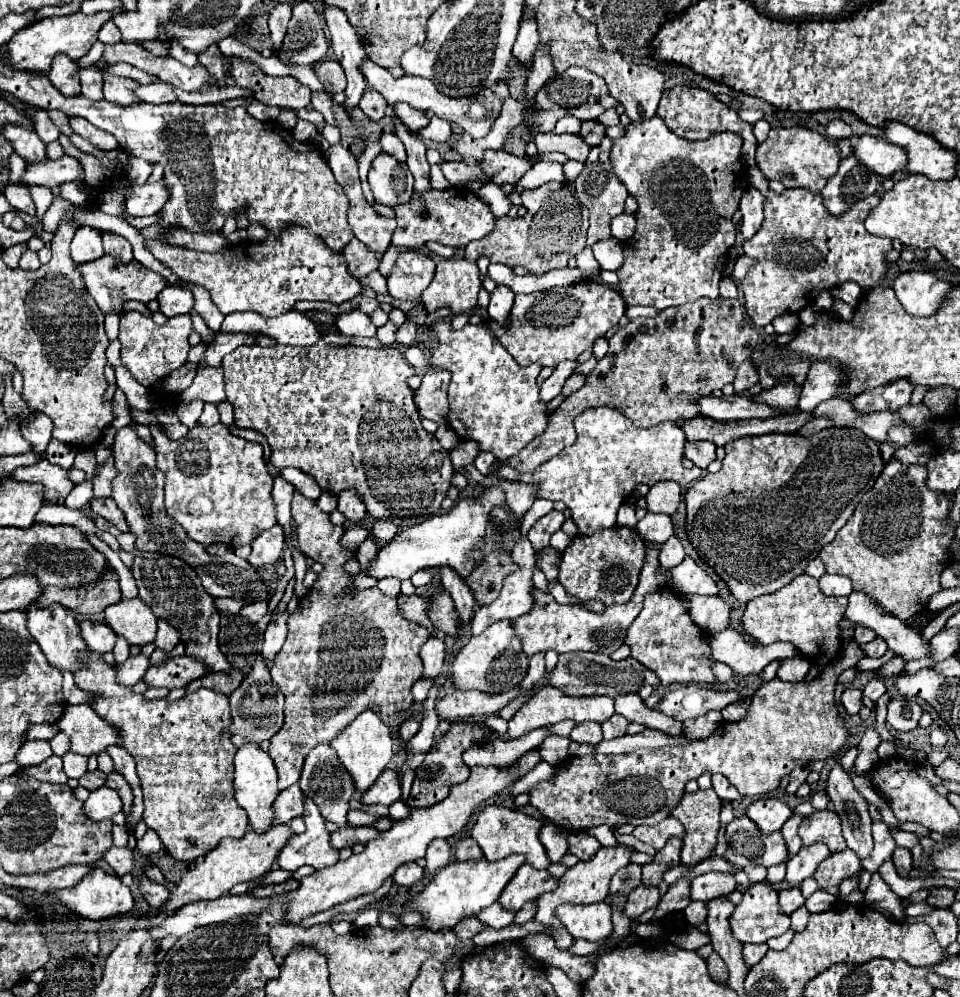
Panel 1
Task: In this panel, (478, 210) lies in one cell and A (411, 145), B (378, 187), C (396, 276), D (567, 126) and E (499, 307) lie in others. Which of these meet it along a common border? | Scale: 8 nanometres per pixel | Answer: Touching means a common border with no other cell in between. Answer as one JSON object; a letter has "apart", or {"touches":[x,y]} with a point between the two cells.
{"A":{"touches":[421,194]},"B":{"touches":[404,204]},"C":{"touches":[409,249]},"D":"apart","E":"apart"}

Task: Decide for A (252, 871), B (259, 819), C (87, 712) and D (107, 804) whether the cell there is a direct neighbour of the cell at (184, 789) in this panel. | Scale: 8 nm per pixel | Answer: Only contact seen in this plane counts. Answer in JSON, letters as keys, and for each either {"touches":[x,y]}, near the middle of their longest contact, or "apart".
{"A":{"touches":[221,841]},"B":{"touches":[234,791]},"C":{"touches":[107,722]},"D":"apart"}

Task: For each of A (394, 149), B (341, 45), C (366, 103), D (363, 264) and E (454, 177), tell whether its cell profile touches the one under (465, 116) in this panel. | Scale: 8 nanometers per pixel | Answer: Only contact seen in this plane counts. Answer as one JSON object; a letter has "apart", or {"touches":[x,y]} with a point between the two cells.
{"A":"apart","B":{"touches":[363,73]},"C":{"touches":[381,95]},"D":"apart","E":"apart"}

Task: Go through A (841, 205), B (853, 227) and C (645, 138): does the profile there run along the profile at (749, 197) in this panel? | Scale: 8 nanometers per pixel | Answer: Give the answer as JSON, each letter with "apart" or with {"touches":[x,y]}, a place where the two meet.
{"A":"apart","B":{"touches":[763,210]},"C":{"touches":[741,197]}}

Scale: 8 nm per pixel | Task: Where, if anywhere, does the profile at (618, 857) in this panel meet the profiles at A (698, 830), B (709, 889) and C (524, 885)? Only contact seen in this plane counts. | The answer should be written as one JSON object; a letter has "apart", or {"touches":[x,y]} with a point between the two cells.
{"A":"apart","B":"apart","C":{"touches":[549,891]}}

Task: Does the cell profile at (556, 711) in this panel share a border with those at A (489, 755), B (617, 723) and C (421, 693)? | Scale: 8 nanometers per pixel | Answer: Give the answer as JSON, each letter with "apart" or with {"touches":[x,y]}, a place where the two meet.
{"A":{"touches":[528,732]},"B":{"touches":[608,718]},"C":"apart"}

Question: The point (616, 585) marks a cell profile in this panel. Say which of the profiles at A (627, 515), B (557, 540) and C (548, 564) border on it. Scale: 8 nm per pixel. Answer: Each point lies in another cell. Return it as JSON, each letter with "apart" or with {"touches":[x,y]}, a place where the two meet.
{"A":{"touches":[625,526]},"B":{"touches":[567,545]},"C":{"touches":[558,566]}}

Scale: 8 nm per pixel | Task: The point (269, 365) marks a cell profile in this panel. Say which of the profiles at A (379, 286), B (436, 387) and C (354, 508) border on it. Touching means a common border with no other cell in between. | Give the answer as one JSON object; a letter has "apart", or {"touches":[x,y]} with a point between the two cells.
{"A":"apart","B":{"touches":[415,404]},"C":{"touches":[359,496]}}

